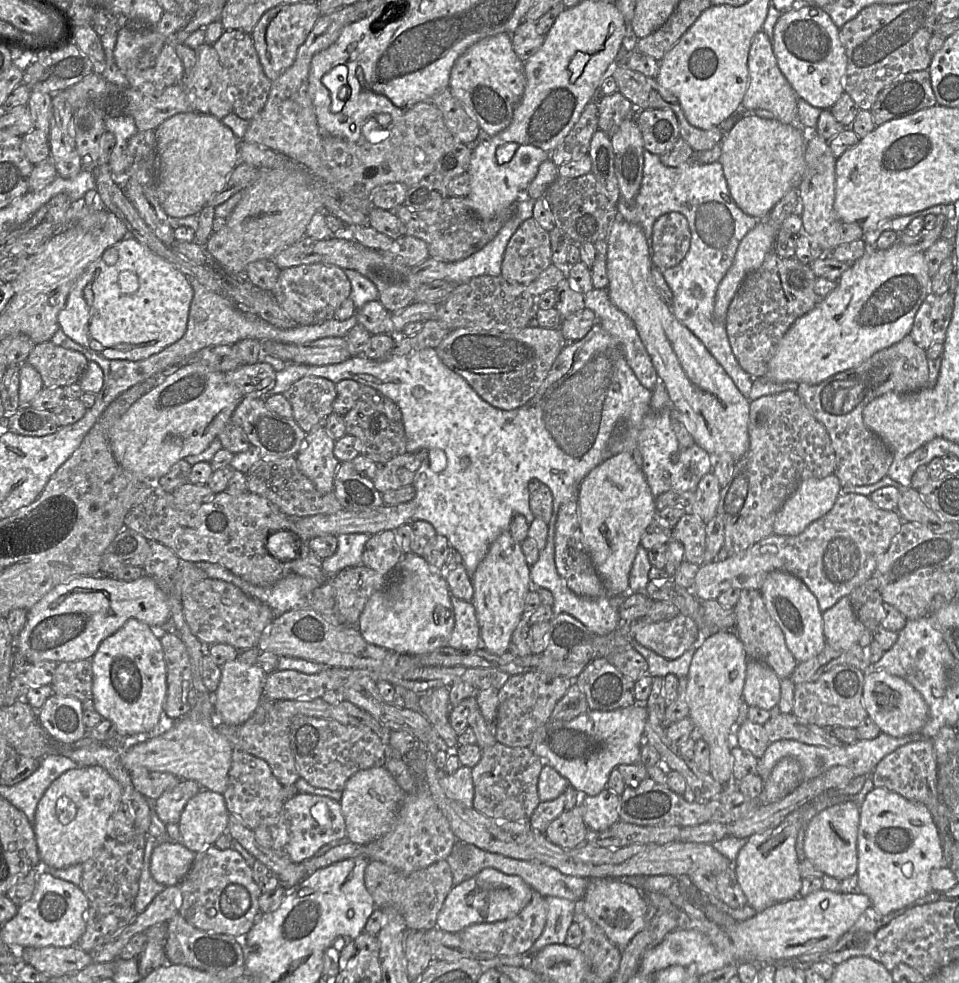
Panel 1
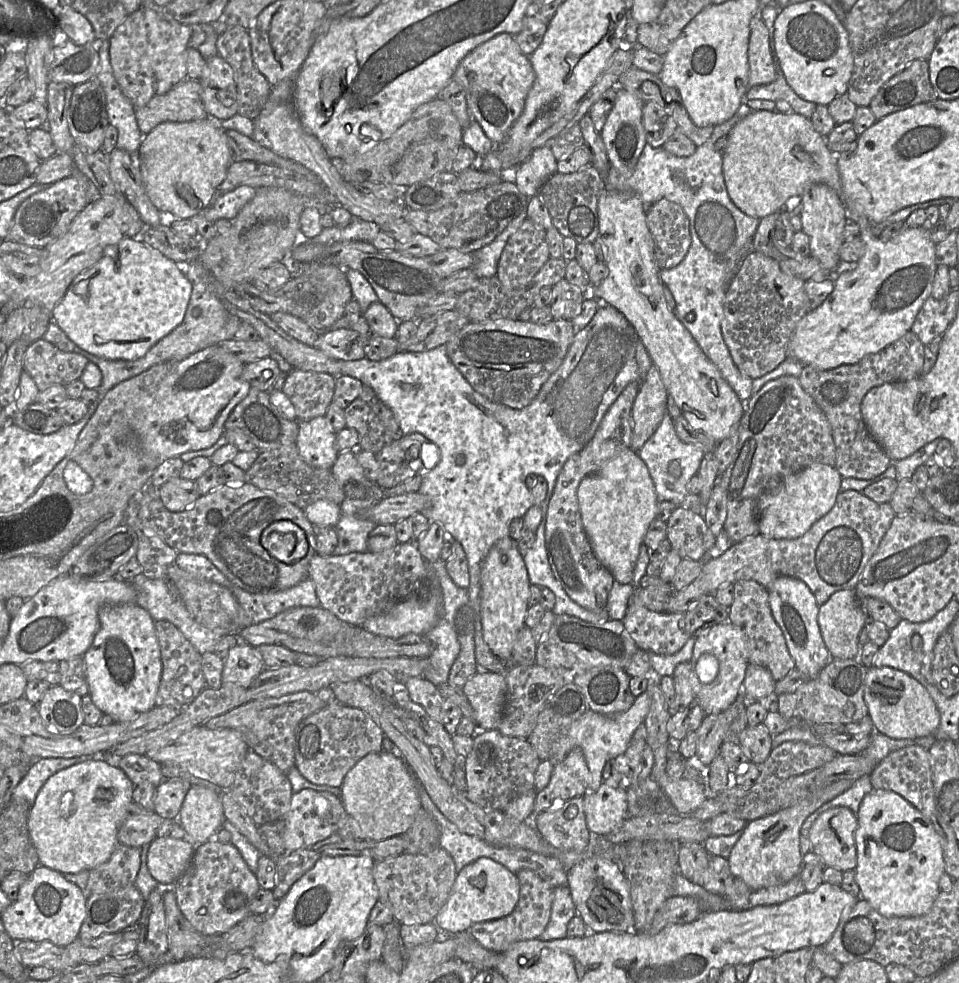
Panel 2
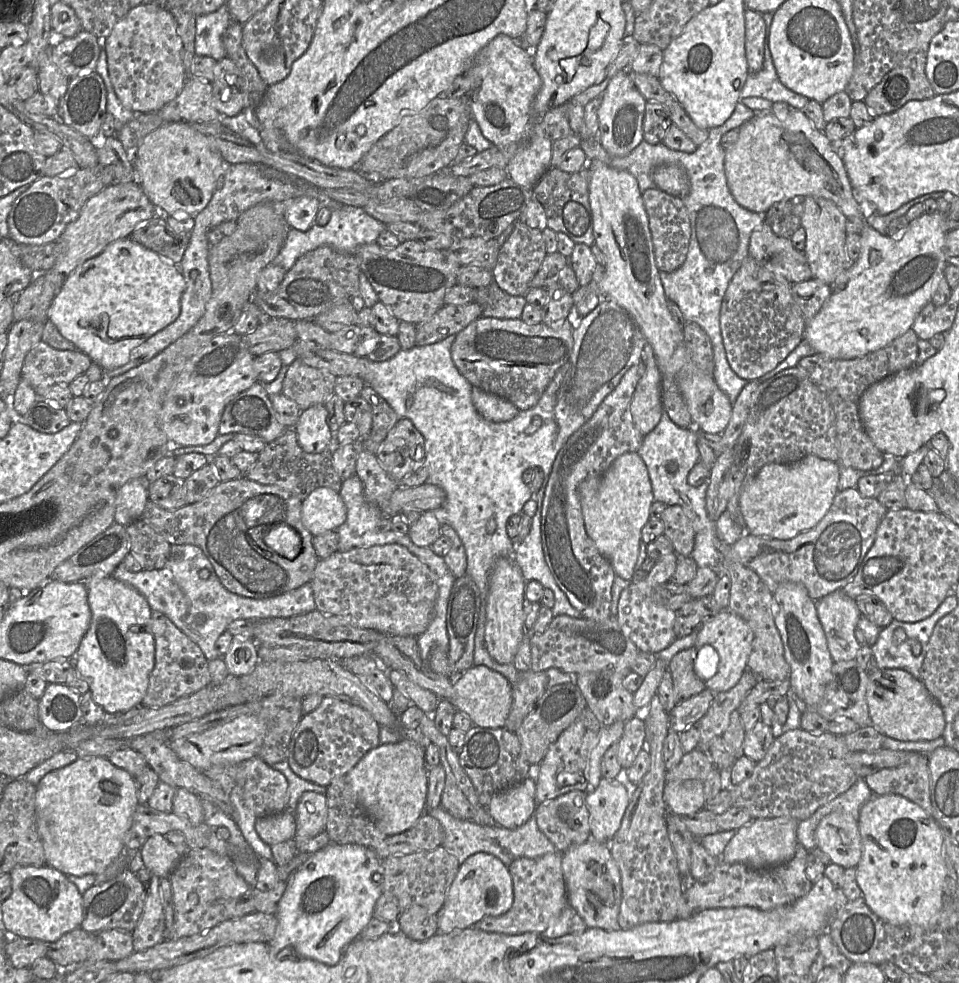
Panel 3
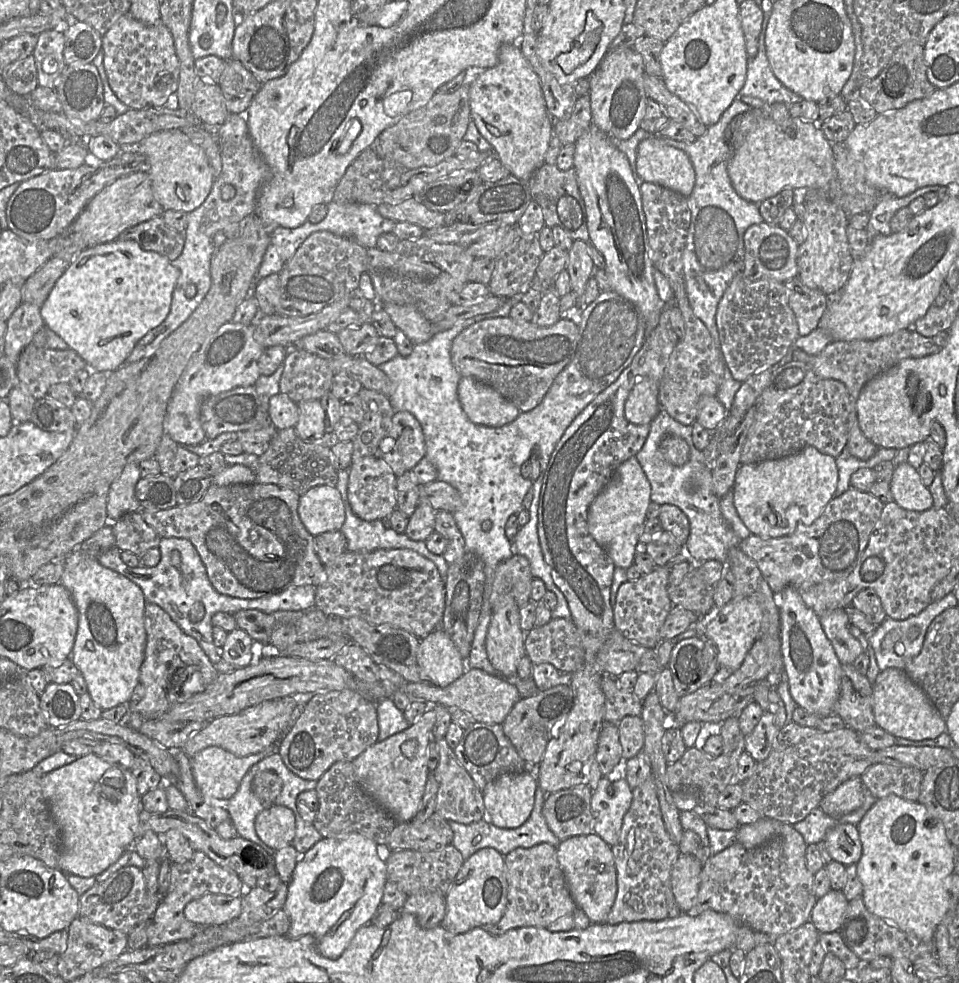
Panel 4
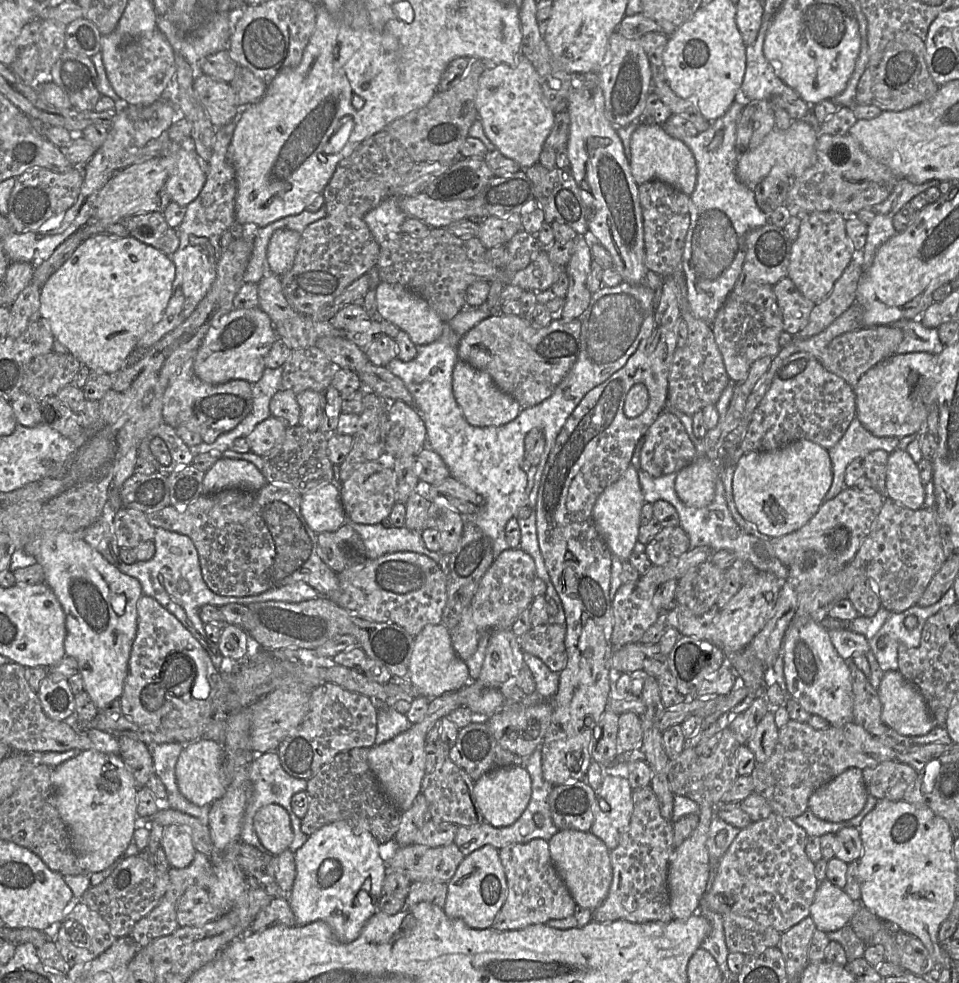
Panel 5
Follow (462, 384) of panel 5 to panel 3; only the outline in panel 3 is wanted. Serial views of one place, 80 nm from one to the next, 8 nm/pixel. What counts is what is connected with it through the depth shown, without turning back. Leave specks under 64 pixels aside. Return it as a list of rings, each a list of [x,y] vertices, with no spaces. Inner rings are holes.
[[[472,387],[471,398],[478,413],[495,423],[510,421],[519,413],[519,409],[510,401],[478,387]]]

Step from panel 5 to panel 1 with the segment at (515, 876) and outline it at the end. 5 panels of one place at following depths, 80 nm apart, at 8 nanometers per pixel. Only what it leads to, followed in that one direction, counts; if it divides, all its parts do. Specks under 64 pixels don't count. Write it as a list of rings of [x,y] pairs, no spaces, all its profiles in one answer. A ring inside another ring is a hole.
[[[533,890],[529,903],[516,915],[503,921],[473,924],[458,934],[465,946],[472,951],[486,952],[497,956],[513,956],[528,953],[543,932],[546,921],[546,898]]]

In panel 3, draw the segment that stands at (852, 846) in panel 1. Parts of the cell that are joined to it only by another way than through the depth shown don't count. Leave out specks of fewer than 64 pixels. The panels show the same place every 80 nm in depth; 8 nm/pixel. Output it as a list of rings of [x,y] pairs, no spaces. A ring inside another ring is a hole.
[[[843,811],[824,816],[815,830],[816,846],[826,853],[831,863],[844,869],[856,867],[861,858],[861,836],[856,821]]]

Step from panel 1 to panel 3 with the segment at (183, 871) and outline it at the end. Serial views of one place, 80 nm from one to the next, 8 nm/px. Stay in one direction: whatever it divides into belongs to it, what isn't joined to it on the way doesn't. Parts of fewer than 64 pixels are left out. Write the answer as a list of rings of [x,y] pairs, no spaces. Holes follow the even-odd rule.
[[[160,834],[150,836],[140,851],[148,871],[159,878],[170,878],[183,858],[177,848]]]

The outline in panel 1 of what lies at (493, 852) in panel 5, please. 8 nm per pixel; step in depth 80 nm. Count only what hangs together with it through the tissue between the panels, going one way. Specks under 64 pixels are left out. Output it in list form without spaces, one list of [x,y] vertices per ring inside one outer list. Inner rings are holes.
[[[485,868],[452,887],[438,914],[436,927],[448,933],[459,933],[473,924],[506,920],[519,913],[529,903],[532,894],[533,889],[520,877]]]

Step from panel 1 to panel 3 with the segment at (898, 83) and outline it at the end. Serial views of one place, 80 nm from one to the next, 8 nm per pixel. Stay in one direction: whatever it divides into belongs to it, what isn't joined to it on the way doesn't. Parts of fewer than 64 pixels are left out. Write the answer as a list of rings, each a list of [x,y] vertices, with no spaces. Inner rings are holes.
[[[912,51],[888,72],[864,102],[875,116],[890,114],[907,102],[936,95],[925,72],[926,53]]]

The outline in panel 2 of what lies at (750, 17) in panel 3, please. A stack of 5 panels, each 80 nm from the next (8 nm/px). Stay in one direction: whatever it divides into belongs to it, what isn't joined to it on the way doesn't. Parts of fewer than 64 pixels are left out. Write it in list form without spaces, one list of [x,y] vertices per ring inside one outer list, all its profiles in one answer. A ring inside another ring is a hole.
[[[759,14],[750,21],[748,43],[749,87],[766,85],[776,78],[776,68],[771,55],[769,32]]]

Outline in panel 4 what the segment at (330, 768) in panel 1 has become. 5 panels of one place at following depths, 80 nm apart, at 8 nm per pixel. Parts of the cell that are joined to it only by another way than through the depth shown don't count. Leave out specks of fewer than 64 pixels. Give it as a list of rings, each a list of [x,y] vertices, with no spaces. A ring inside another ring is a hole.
[[[351,690],[316,693],[279,744],[278,753],[294,774],[318,781],[334,763],[353,761],[377,743],[378,735],[377,707],[373,700]]]

